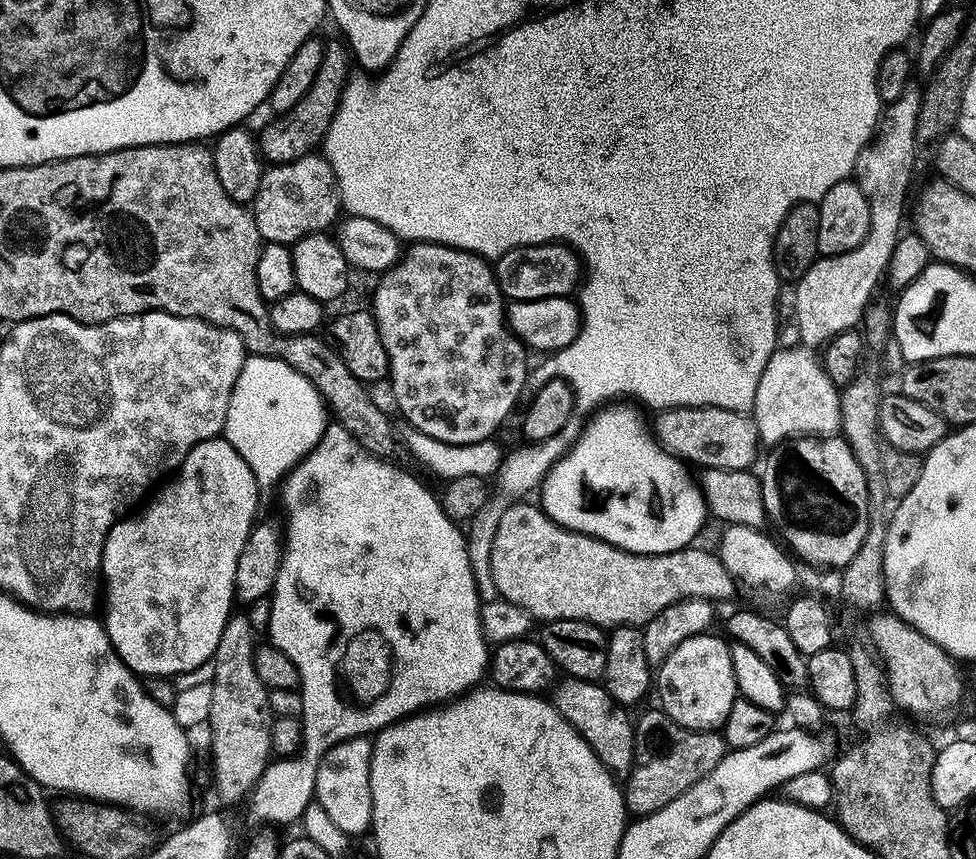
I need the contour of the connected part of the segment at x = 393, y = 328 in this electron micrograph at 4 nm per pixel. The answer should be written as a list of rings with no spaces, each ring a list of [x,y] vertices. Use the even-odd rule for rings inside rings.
[[[412,242],[407,245],[399,262],[377,280],[380,281],[376,284],[376,293],[372,296],[370,311],[378,322],[378,330],[382,334],[382,346],[386,346],[386,354],[390,358],[388,370],[397,399],[397,413],[408,419],[410,427],[417,428],[422,435],[432,439],[429,441],[440,446],[480,446],[491,441],[488,439],[503,426],[504,419],[515,410],[520,395],[525,395],[530,371],[529,353],[526,351],[525,344],[508,328],[506,297],[500,292],[493,265],[483,256],[476,256],[473,252],[461,248],[451,248],[445,244]]]

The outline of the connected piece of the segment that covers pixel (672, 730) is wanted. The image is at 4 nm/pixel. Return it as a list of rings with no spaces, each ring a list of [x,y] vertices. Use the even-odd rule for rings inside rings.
[[[655,711],[635,717],[634,767],[622,784],[625,809],[636,818],[654,814],[662,810],[666,802],[674,802],[678,794],[686,794],[694,782],[706,778],[706,774],[722,762],[726,751],[723,735],[719,731],[699,732],[693,728],[683,728],[664,711]]]

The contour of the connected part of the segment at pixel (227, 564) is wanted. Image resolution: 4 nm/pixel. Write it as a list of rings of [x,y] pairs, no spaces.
[[[217,438],[198,442],[198,446],[194,446],[194,450],[190,450],[190,454],[186,454],[180,467],[176,469],[171,479],[155,493],[155,496],[156,500],[149,499],[143,505],[143,508],[145,507],[144,513],[140,517],[136,517],[136,514],[129,514],[121,518],[108,532],[102,550],[102,566],[100,567],[102,573],[102,612],[104,608],[102,623],[112,643],[112,649],[119,654],[122,662],[130,671],[141,677],[166,676],[176,678],[179,672],[192,672],[195,668],[202,667],[203,664],[205,667],[211,661],[214,650],[218,646],[218,638],[222,638],[222,630],[226,626],[228,617],[233,615],[232,604],[234,605],[236,590],[234,570],[238,566],[238,554],[242,554],[242,546],[248,535],[252,533],[254,521],[257,519],[257,517],[255,518],[256,503],[262,496],[262,489],[256,485],[256,479],[250,466],[246,466],[246,462],[242,462],[242,454],[238,454],[238,450],[234,450],[234,446],[230,446],[228,440]]]

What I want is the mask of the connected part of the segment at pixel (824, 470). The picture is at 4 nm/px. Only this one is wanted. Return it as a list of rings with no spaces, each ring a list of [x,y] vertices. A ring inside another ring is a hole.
[[[837,434],[825,437],[797,436],[775,445],[769,452],[772,453],[764,460],[764,472],[759,473],[768,524],[776,527],[775,535],[787,545],[797,561],[805,560],[820,568],[842,570],[850,558],[858,554],[858,546],[862,546],[862,538],[866,538],[870,519],[866,474],[858,458],[854,458],[854,450],[850,450],[843,435]]]

